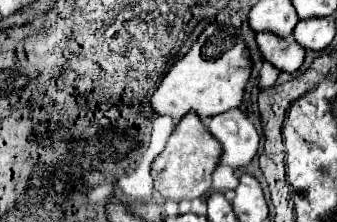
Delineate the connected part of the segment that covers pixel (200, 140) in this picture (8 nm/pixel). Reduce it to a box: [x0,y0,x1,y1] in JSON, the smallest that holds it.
[152,112,222,202]

